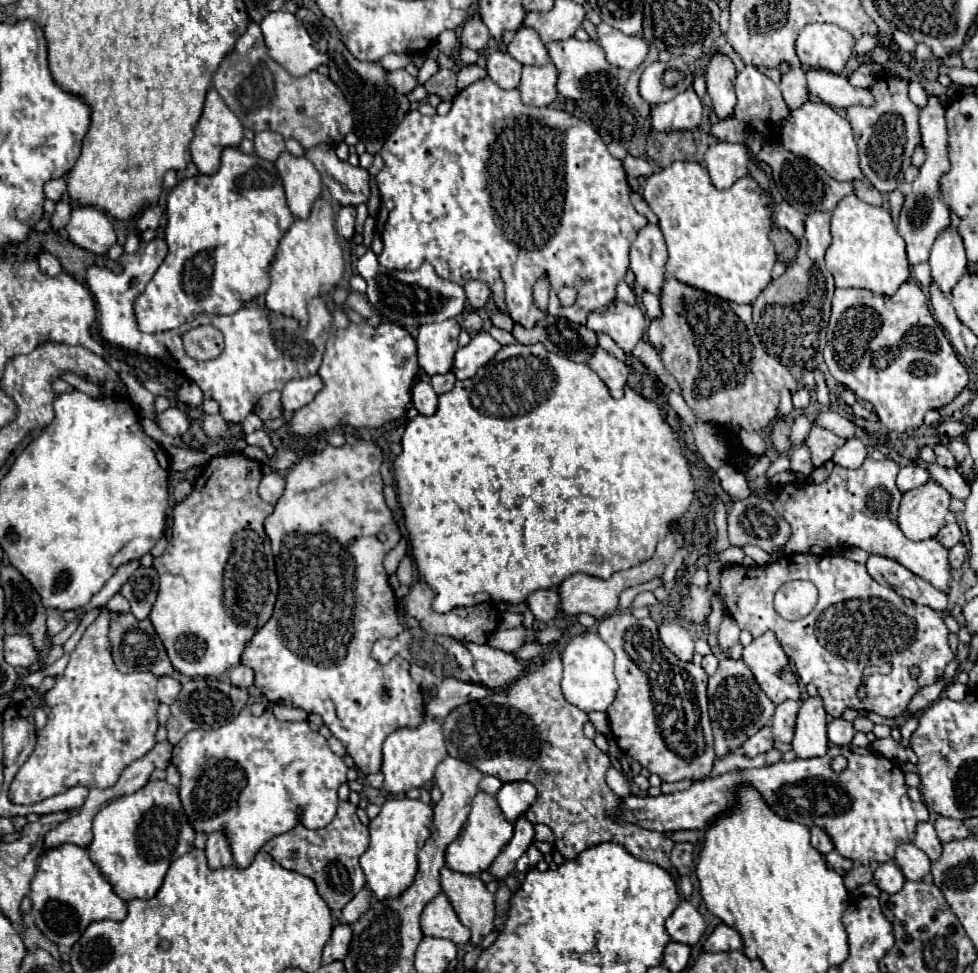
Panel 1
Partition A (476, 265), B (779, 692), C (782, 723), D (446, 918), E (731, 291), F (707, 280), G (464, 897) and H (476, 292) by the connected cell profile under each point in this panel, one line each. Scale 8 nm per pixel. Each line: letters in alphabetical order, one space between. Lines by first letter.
A
B
C
D
E F
G
H

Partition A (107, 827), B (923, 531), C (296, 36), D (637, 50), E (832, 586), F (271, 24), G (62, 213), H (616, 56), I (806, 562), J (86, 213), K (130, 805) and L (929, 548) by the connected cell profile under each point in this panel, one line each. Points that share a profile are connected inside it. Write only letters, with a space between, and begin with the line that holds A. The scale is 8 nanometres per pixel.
A K
B
C F
D H
E I
G
J
L

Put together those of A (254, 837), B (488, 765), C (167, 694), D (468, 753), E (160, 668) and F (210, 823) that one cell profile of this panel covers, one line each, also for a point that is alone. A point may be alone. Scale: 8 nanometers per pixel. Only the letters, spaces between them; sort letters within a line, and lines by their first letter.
A F
B D
C
E

